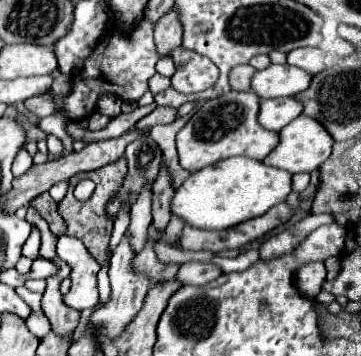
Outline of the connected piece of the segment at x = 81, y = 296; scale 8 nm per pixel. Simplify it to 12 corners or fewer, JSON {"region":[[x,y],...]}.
{"region":[[57,243],[67,261],[71,289],[63,303],[71,309],[99,305],[99,263],[85,245]]}

